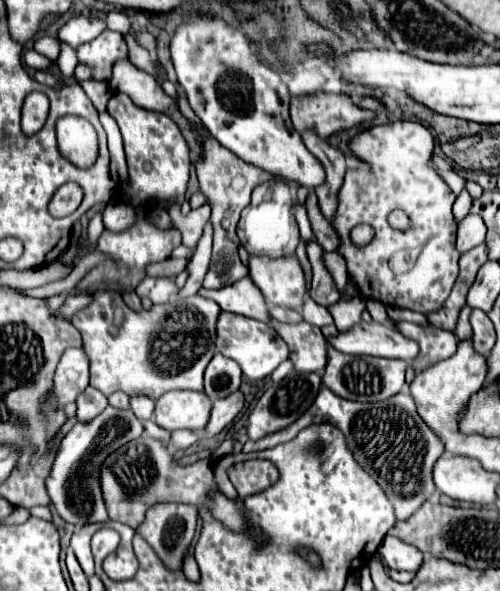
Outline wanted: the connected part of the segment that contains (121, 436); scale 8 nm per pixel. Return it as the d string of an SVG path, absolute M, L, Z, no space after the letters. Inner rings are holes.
M107 407L89 423L75 423L75 427L61 441L51 473L45 479L51 503L55 505L63 521L83 527L87 523L105 523L109 519L101 493L101 477L99 477L101 467L113 451L117 451L131 439L139 439L143 431L145 431L143 423L133 415L131 409L115 409L115 407Z

